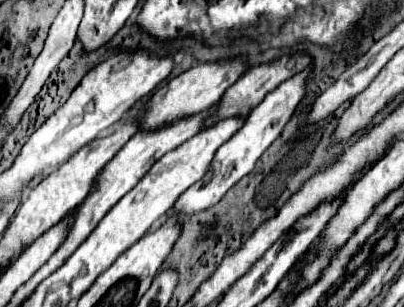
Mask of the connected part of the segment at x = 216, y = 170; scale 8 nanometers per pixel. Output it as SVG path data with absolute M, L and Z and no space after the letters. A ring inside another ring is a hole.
M309 68L295 74L293 78L285 80L283 84L279 84L273 92L269 92L265 96L265 100L255 106L249 114L249 118L245 120L243 124L243 130L239 130L239 134L233 134L217 152L215 152L215 158L205 174L203 180L199 180L195 186L187 188L181 196L179 196L179 202L175 202L171 214L177 216L177 218L189 218L193 216L195 212L201 212L201 210L207 210L211 206L215 206L223 196L225 192L235 186L243 176L247 176L253 168L255 168L255 162L261 158L261 154L271 146L271 142L281 134L283 126L287 124L287 120L291 118L291 114L295 112L295 106L299 104L299 100L303 98L305 94L305 78L309 74Z

